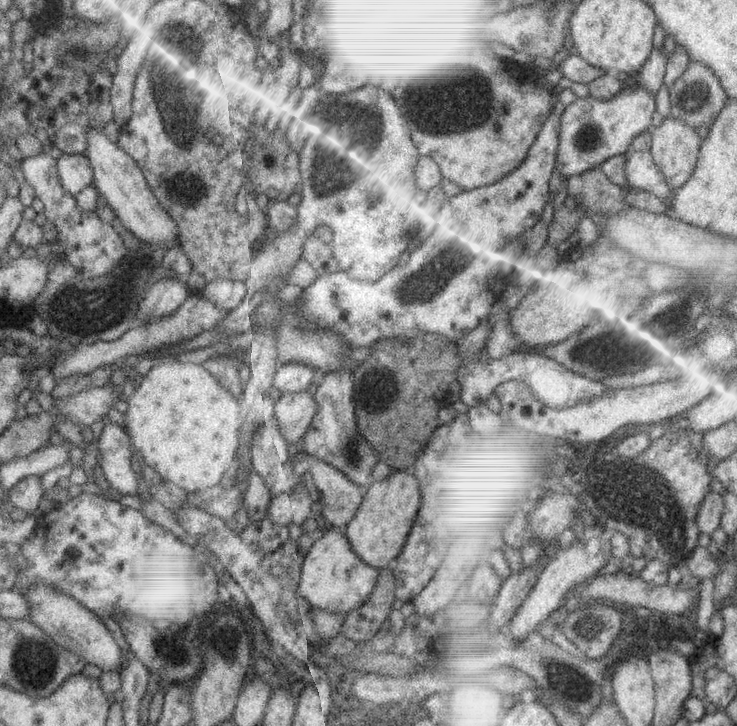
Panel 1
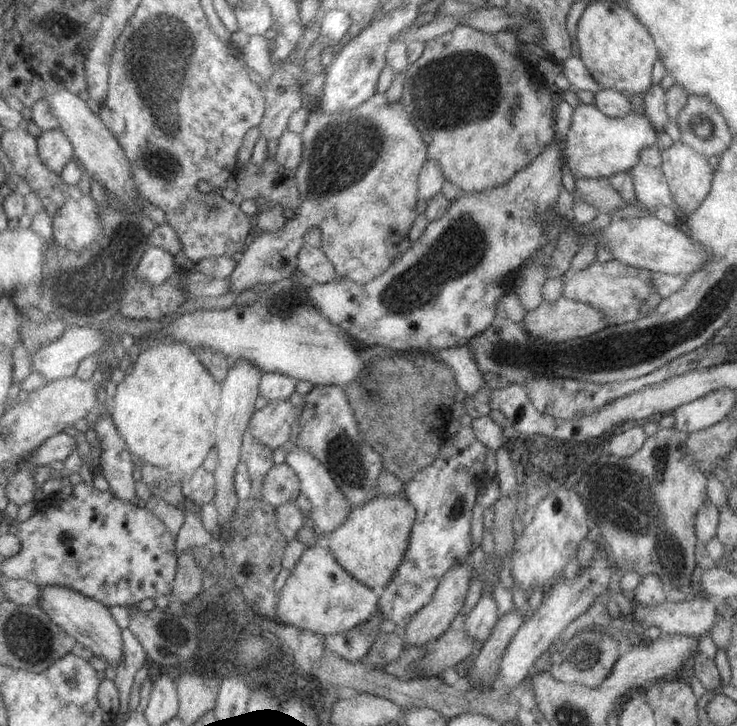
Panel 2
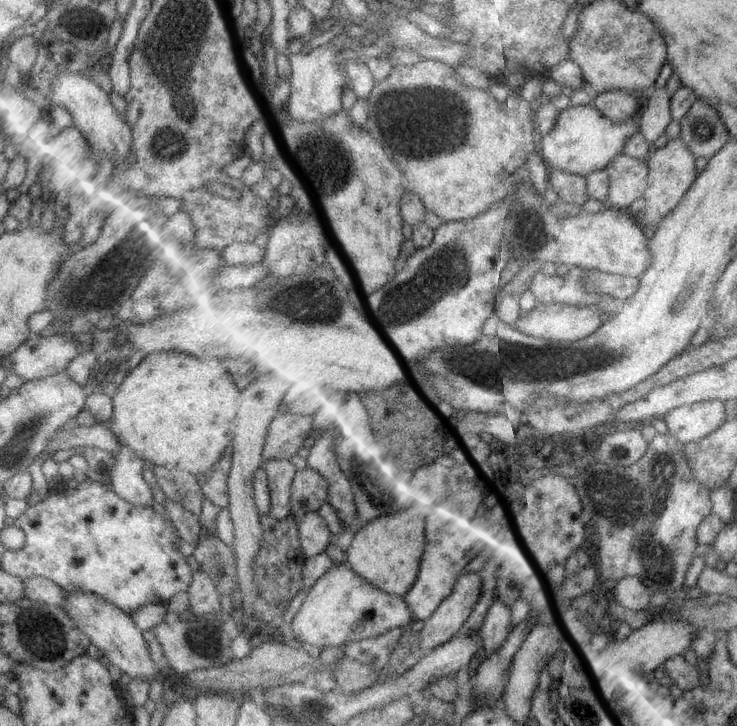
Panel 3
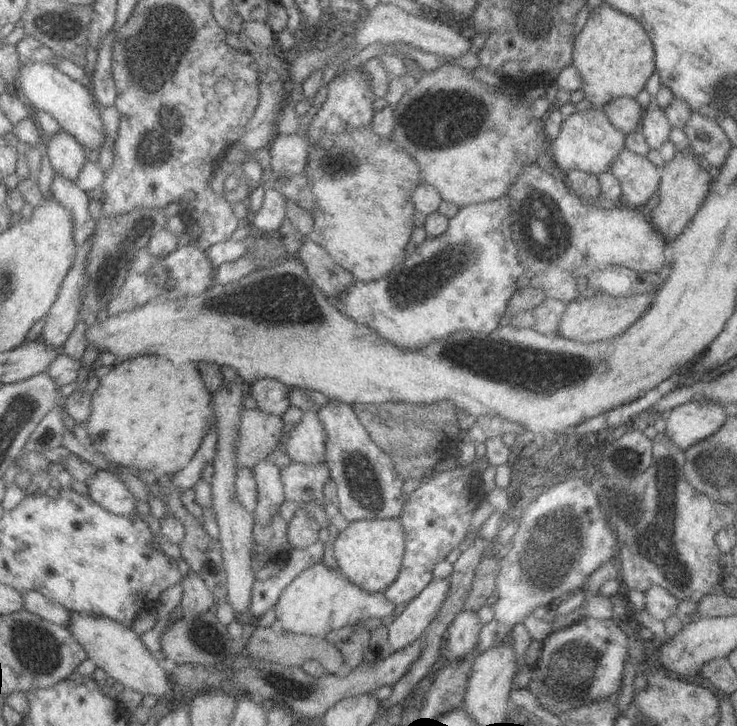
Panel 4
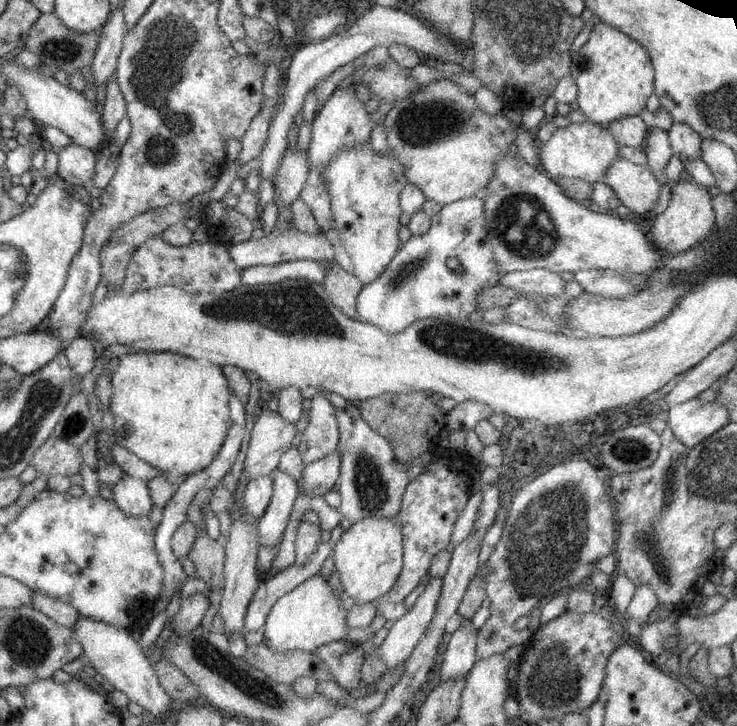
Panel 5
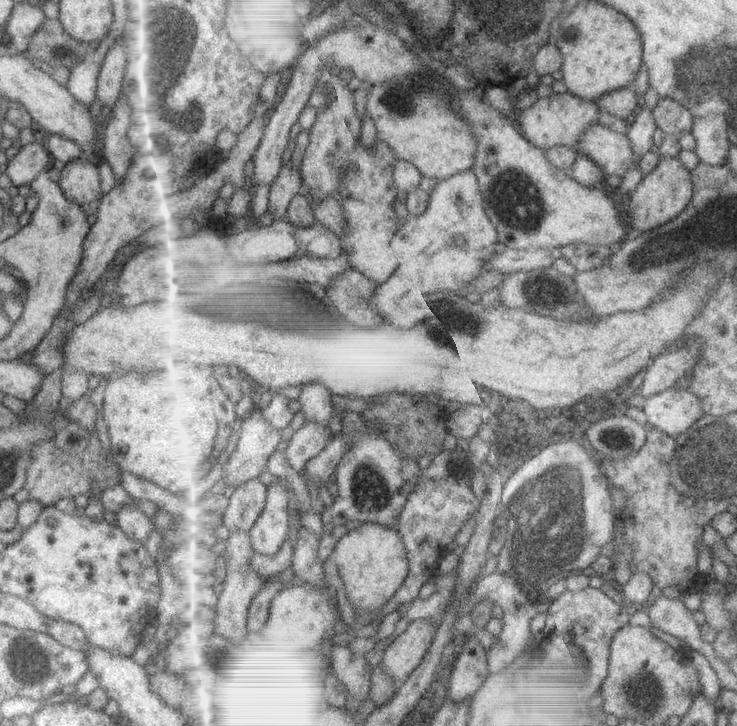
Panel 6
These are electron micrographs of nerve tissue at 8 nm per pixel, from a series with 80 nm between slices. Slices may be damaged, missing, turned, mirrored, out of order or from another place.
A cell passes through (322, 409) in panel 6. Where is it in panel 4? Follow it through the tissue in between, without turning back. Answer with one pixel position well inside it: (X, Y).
(305, 446)

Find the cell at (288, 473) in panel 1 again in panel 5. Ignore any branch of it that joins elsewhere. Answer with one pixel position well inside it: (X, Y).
(317, 480)

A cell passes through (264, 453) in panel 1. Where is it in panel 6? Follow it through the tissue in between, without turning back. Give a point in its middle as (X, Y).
(271, 529)

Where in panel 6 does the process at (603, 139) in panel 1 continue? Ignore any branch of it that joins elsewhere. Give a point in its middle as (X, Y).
(559, 120)

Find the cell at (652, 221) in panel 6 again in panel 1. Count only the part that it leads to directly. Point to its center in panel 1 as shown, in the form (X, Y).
(674, 147)

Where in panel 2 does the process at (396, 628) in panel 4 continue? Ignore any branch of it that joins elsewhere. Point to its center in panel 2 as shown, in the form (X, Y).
(436, 618)

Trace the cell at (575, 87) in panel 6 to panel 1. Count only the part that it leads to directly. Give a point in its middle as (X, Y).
(613, 31)

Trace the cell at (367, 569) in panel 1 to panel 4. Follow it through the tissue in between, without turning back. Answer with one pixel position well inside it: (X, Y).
(320, 600)

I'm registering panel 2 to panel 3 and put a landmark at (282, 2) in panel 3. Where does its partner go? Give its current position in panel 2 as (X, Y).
(313, 9)

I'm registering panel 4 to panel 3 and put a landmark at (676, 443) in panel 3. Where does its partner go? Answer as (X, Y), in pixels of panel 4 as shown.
(678, 445)

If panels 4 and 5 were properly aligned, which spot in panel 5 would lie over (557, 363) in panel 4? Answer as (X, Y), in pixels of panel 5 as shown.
(551, 355)

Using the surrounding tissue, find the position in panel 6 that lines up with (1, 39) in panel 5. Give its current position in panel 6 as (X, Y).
(6, 44)

